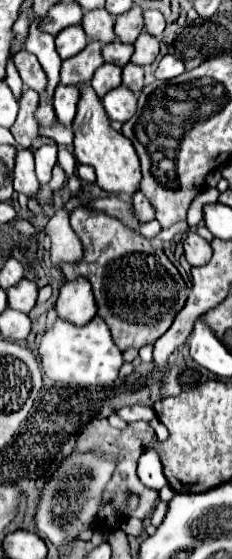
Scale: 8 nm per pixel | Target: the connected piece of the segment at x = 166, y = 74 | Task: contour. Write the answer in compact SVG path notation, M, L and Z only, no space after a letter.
M166 54L166 56L160 60L154 76L156 76L158 80L172 80L172 78L176 78L176 76L182 74L182 72L184 72L182 60L174 58L172 54Z

